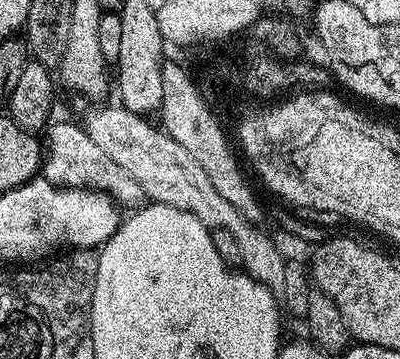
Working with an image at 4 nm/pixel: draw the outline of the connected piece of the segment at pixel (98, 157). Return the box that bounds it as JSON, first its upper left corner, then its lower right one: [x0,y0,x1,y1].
[41,120,145,206]

